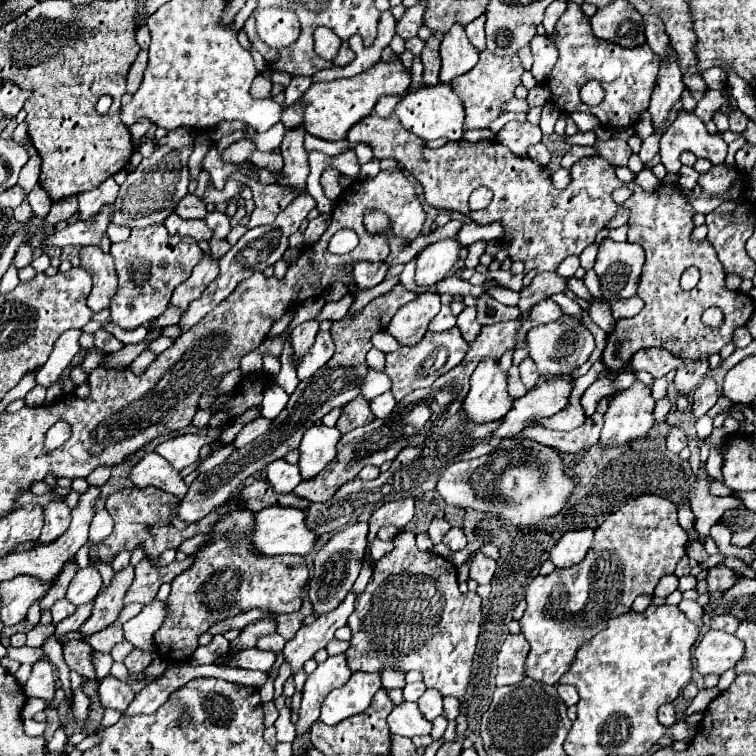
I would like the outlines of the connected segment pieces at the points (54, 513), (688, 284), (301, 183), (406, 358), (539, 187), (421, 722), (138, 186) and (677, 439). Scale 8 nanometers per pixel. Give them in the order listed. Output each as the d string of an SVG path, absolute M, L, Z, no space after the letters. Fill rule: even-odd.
M53 499L53 501L49 501L43 509L45 509L45 525L43 525L43 531L41 531L39 539L31 543L17 545L14 552L30 549L35 545L51 543L51 541L55 541L59 535L65 533L65 529L69 527L69 521L71 521L71 509L65 505L65 501Z
M689 267L681 275L681 287L683 289L693 289L697 285L697 267Z
M295 127L285 133L285 139L281 143L281 155L285 159L285 165L283 165L285 179L279 181L281 185L297 187L301 193L305 191L305 181L309 175L309 163L307 163L307 151L303 147L303 135L305 135L303 127Z
M453 327L451 331L441 331L441 333L427 331L423 335L421 343L417 343L413 347L399 345L397 351L385 355L385 373L391 379L393 397L397 401L401 401L405 395L413 393L415 389L431 387L435 377L451 371L453 367L457 367L461 363L461 359L467 355L467 349L469 349L469 345L465 343L465 339L461 339L461 331L457 327Z
M369 115L355 123L355 127L347 133L347 139L351 145L369 145L377 159L389 157L395 159L401 169L405 167L421 183L429 205L459 211L479 225L501 219L505 237L511 239L509 257L511 261L523 261L525 273L531 269L555 271L567 255L581 255L581 251L595 241L595 233L603 229L619 211L611 193L617 187L633 187L633 183L621 183L617 175L611 173L615 169L605 159L593 155L579 159L571 167L572 181L567 189L559 191L551 185L549 173L545 173L541 165L533 163L529 157L515 157L497 141L469 143L461 139L457 143L449 141L439 149L427 149L417 135L401 127L395 115L385 119ZM481 185L493 191L493 199L485 209L471 211L467 207L469 195Z
M401 703L397 705L389 717L387 717L389 729L393 731L393 735L401 735L401 737L427 737L431 735L433 723L427 721L419 711L417 711L417 703Z
M187 127L169 131L163 139L159 139L155 143L153 155L143 159L120 186L117 201L114 203L113 223L130 228L145 228L163 223L165 217L169 217L175 211L177 203L187 195L189 187L187 159L191 157L193 147L195 147L193 133L189 133Z
M671 429L667 433L667 449L673 453L679 453L683 447L687 447L687 435L683 429Z

